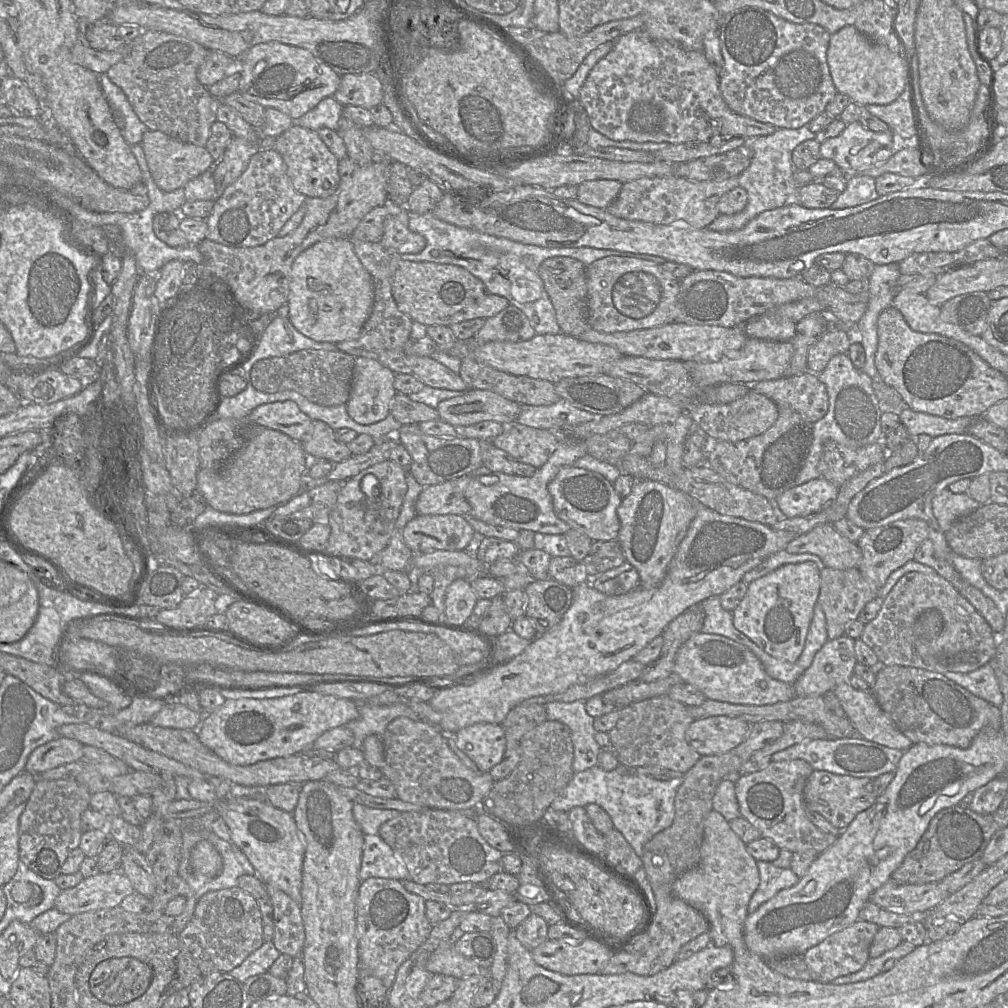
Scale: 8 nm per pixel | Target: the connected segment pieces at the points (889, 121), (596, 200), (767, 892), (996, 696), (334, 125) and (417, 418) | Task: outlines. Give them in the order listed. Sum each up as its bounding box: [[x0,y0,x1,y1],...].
[[866,89,919,139],[577,179,622,209],[748,861,800,914],[943,663,1003,708],[292,96,343,131],[390,393,440,425]]

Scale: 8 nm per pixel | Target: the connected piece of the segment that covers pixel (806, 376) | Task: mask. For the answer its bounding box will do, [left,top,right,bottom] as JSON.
[751,371,829,423]

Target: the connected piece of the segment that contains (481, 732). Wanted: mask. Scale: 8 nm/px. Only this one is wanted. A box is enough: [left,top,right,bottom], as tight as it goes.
[454,723,506,772]

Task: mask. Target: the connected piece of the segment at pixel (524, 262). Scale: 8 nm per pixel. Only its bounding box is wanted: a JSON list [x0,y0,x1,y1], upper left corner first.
[400,212,637,335]

